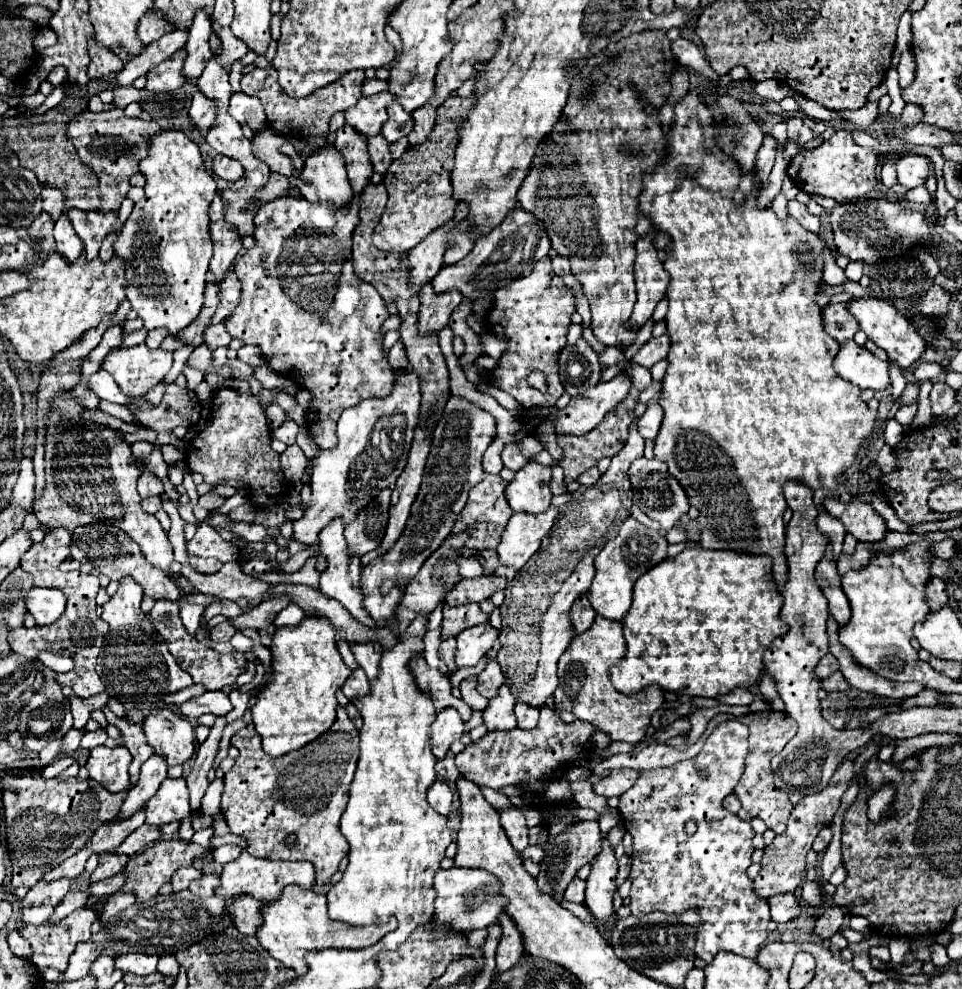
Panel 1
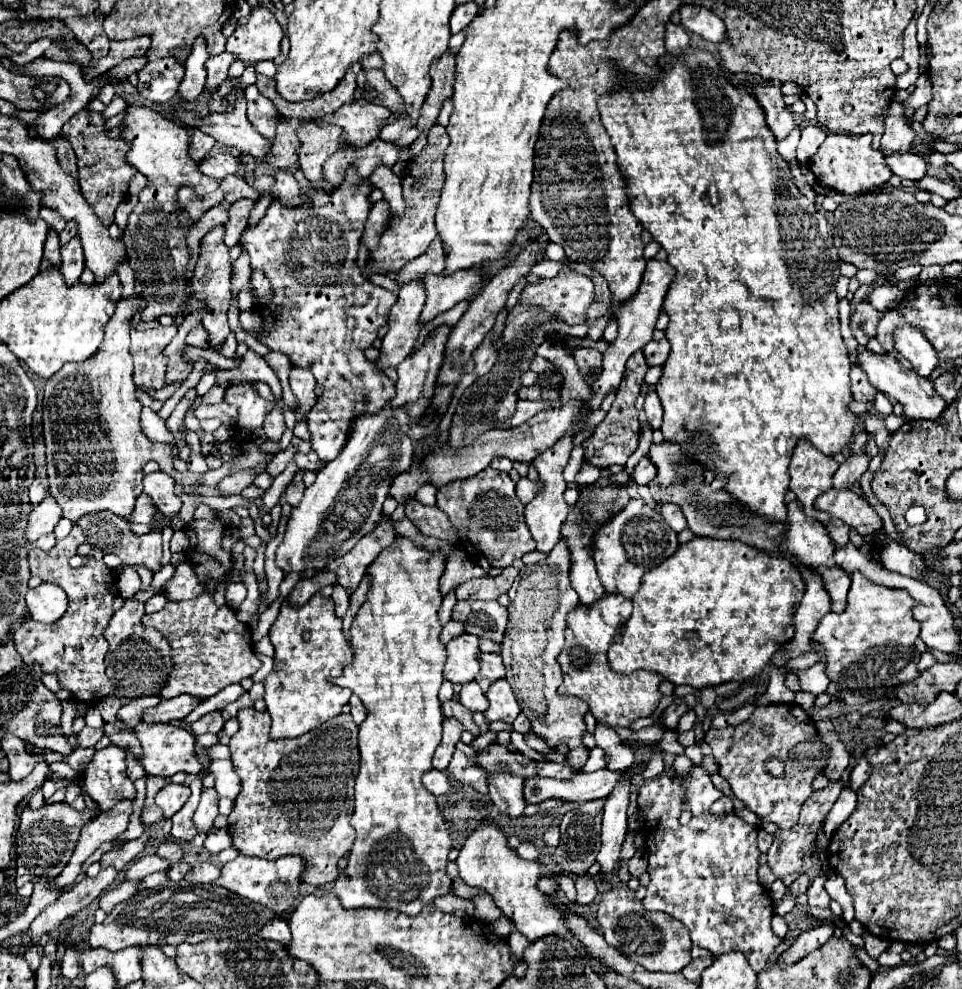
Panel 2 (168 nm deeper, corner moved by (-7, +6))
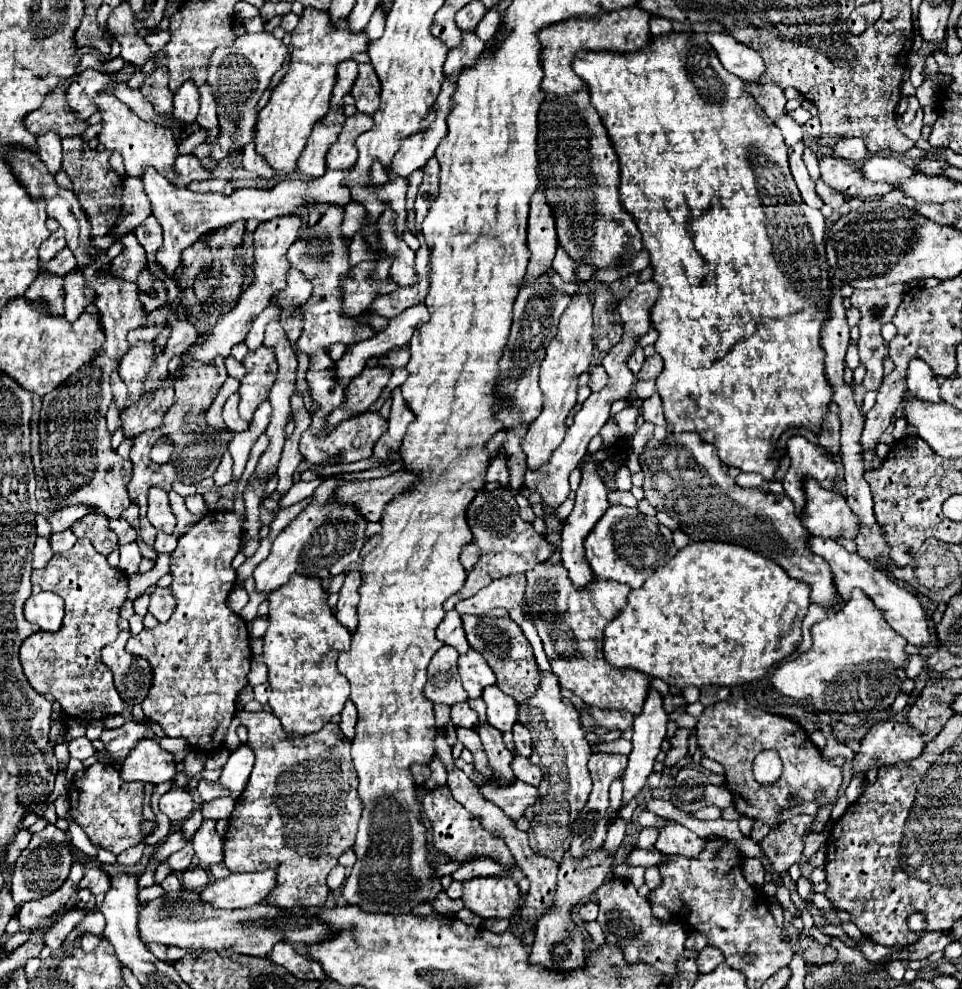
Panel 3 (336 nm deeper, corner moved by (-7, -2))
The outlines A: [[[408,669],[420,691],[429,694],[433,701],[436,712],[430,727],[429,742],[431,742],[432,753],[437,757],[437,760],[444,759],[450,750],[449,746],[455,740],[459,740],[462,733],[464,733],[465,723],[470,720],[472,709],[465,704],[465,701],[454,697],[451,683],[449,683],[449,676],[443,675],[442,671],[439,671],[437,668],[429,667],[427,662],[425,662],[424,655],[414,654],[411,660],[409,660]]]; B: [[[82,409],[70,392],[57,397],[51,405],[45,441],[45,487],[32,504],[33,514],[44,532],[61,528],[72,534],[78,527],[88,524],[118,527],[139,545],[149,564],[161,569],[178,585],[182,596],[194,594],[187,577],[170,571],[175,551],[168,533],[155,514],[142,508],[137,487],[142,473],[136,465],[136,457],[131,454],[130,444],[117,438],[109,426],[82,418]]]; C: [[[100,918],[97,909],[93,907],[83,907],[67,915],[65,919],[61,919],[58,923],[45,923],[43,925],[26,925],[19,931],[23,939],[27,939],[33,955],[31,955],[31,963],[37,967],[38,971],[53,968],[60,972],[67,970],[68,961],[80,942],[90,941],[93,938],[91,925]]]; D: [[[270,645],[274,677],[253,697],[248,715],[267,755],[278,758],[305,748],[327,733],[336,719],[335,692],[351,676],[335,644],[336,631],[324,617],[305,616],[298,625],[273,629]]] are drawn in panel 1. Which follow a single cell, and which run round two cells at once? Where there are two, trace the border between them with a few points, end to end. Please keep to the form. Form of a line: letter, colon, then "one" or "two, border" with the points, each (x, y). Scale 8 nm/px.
A: two, border (436, 711), (441, 708), (453, 707), (465, 722)
B: one
C: one
D: one

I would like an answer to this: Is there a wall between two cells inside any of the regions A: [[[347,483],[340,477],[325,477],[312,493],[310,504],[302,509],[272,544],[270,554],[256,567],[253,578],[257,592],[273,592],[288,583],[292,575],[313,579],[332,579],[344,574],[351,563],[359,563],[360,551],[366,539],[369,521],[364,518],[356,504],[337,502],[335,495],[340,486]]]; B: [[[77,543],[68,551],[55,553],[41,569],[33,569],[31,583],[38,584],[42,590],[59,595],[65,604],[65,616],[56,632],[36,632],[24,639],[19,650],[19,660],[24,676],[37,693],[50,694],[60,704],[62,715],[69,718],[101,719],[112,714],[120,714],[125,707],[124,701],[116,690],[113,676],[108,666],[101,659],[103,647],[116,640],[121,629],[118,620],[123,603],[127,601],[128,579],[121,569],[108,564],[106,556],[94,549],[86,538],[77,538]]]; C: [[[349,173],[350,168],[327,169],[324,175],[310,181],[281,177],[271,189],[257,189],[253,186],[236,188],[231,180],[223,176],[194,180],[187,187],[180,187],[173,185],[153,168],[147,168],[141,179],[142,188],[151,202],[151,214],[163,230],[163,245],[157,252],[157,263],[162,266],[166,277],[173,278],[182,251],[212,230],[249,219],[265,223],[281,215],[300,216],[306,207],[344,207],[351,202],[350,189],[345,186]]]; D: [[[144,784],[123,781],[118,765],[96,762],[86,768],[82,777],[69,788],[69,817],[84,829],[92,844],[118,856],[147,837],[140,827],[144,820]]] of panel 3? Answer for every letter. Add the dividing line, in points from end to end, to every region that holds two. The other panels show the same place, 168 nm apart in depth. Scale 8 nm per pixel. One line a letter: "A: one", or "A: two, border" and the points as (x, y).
A: one
B: one
C: two, border (235, 187), (230, 193), (219, 191), (198, 192), (186, 188)
D: one

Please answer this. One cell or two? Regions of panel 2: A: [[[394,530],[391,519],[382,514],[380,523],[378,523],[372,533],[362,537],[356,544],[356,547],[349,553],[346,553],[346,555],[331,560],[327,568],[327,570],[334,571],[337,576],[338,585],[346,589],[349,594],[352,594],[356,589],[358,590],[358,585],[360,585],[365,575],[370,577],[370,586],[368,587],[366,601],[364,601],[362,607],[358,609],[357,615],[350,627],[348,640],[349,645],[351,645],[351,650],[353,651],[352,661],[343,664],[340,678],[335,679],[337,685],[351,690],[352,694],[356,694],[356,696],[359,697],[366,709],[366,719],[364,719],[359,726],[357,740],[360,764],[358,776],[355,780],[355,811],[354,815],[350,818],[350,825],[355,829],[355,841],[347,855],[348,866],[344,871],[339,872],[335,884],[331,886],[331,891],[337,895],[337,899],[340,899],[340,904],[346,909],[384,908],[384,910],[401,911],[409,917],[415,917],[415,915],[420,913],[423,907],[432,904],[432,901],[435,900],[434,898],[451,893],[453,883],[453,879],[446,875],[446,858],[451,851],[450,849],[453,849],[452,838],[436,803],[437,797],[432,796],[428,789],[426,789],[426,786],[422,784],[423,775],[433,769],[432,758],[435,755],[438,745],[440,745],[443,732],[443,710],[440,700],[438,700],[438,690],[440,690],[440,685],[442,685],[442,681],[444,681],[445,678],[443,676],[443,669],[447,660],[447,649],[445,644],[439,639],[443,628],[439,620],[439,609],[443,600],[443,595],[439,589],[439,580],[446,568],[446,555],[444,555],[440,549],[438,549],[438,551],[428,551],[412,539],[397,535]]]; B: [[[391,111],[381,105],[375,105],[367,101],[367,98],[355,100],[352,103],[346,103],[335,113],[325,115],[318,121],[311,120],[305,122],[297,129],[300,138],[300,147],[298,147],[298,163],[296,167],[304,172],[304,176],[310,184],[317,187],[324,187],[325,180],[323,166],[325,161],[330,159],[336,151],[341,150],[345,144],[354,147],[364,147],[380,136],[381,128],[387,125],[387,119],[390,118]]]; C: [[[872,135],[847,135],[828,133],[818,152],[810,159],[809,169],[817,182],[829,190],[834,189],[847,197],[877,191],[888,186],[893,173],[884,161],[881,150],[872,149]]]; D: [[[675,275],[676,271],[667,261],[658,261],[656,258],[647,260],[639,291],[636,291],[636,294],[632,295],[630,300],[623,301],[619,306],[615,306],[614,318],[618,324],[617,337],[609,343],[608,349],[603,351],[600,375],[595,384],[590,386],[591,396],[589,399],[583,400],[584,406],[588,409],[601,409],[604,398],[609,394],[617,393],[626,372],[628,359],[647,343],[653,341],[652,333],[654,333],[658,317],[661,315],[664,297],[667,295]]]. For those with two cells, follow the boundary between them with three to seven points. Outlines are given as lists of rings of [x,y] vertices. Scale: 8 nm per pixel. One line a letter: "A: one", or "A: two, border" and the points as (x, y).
A: two, border (397, 535), (368, 564), (365, 574)
B: two, border (317, 121), (320, 123), (336, 124), (340, 128), (340, 137), (344, 144)
C: one
D: one

